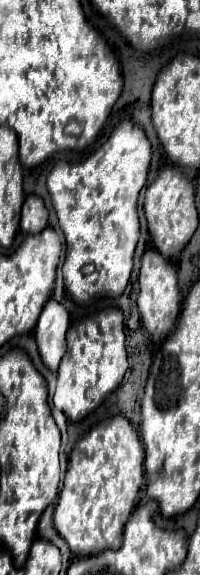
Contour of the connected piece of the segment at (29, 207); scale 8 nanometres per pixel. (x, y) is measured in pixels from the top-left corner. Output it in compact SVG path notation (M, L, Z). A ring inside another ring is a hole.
M27 196L23 202L23 214L21 214L21 230L25 234L39 234L47 228L47 208L41 198Z

